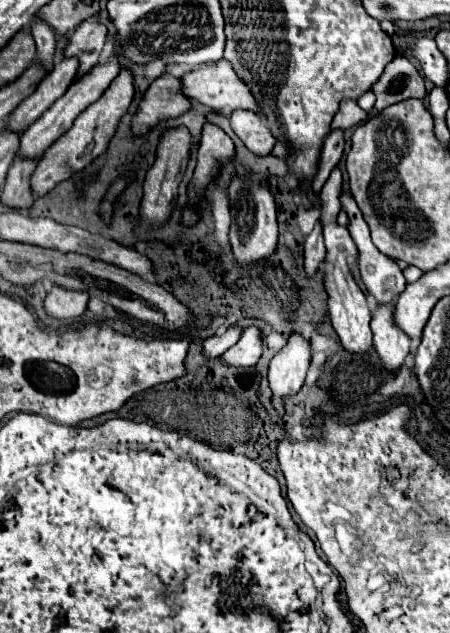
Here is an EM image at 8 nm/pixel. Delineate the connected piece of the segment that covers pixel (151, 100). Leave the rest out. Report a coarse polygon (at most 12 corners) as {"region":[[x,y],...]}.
{"region":[[164,74],[150,84],[132,116],[132,134],[186,112],[180,80]]}

